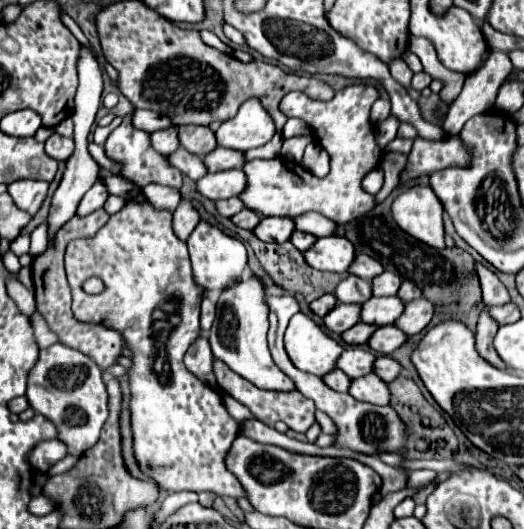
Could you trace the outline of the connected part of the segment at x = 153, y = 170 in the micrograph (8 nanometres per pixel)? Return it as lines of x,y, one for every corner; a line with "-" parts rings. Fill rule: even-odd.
125,117
123,123
121,123
117,129
113,129
113,133
107,137
107,141
105,141
105,153
107,153
107,157
109,157
111,161
121,163
119,175
121,175
123,179
129,179
131,183
135,183
139,189
143,189
143,187
149,185
149,183
157,183
157,185
167,185
167,187
173,187
173,189
181,191
181,185
183,185
181,173
179,173
177,169
169,167
165,155
159,155
159,153
151,147
151,143
149,143
149,133
135,129
127,117

